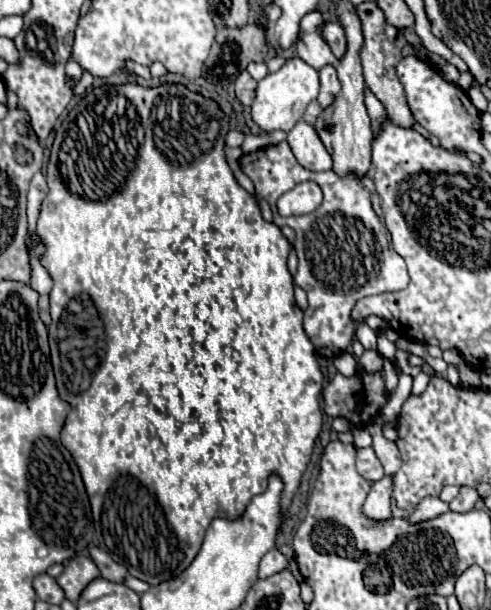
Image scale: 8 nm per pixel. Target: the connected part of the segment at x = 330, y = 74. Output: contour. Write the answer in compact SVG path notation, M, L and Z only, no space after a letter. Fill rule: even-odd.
M326 65L320 69L320 95L318 95L318 103L326 109L328 105L332 105L332 101L336 99L336 95L340 93L340 81L336 77L336 69Z

